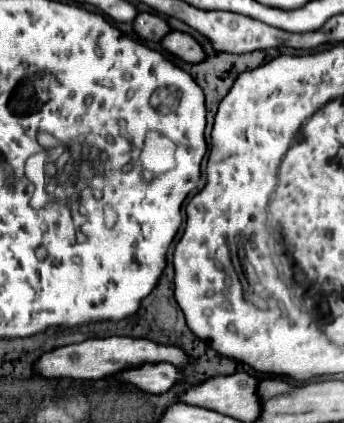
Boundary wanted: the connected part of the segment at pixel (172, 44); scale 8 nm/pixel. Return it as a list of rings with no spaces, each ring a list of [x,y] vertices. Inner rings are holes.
[[[172,31],[162,39],[162,45],[166,51],[170,51],[172,55],[176,55],[188,63],[200,63],[206,57],[202,45],[188,33]]]

